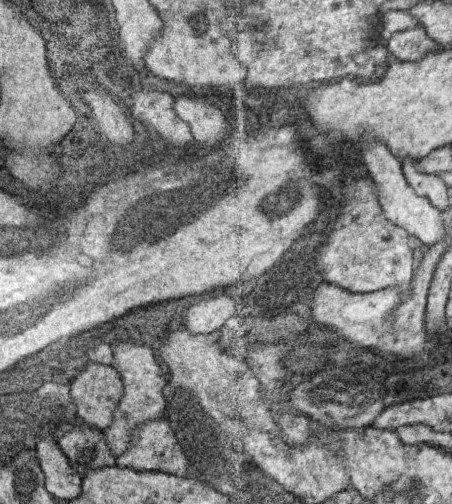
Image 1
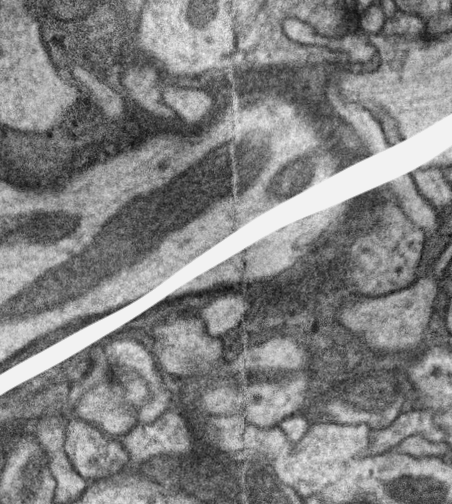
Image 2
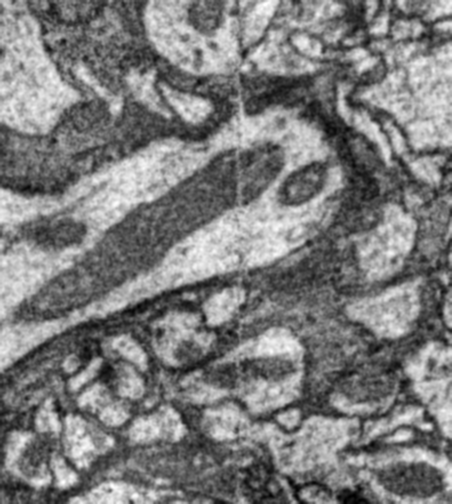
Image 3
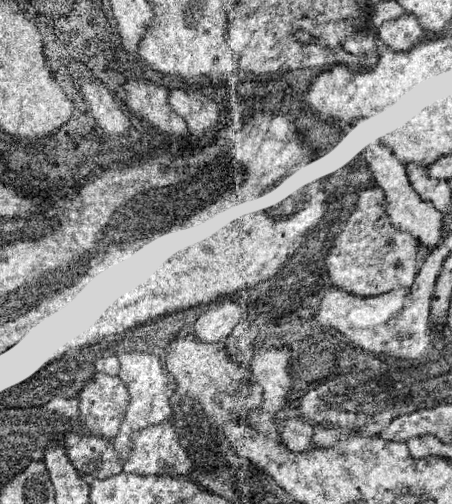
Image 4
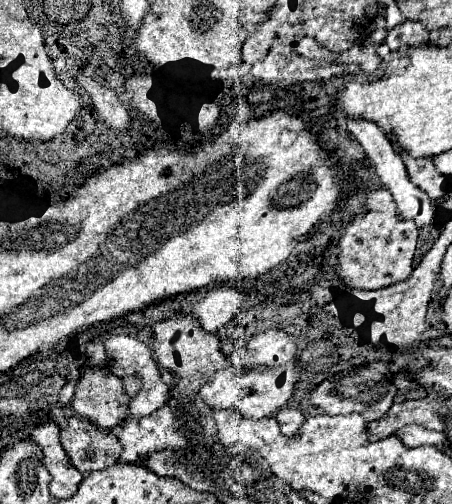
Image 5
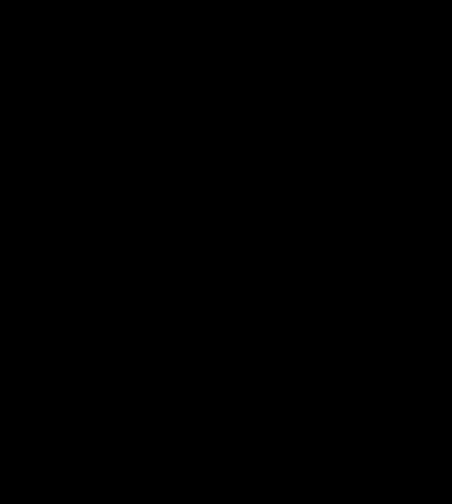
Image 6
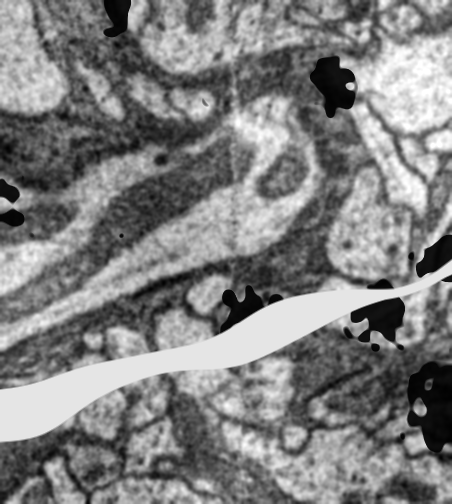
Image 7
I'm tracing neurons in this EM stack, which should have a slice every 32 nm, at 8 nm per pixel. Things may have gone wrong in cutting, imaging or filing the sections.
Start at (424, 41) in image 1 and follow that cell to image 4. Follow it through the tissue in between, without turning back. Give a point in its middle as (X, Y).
(404, 34)

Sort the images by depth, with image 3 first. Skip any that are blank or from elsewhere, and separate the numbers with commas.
3, 2, 5, 7, 4, 1

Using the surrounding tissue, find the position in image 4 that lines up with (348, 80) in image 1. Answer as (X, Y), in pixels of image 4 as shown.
(339, 68)

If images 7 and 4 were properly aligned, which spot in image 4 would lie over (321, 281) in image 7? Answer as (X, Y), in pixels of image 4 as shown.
(329, 301)

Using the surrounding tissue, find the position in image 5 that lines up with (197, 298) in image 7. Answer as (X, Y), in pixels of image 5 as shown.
(202, 315)

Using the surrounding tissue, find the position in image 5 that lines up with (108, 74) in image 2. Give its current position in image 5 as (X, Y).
(110, 76)

